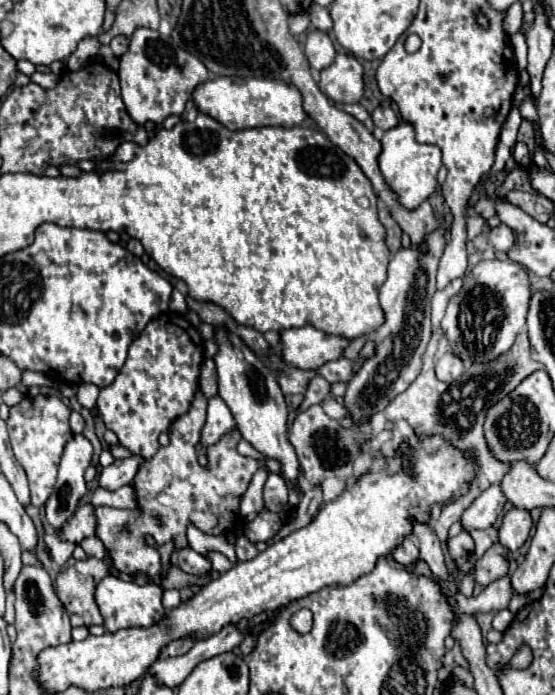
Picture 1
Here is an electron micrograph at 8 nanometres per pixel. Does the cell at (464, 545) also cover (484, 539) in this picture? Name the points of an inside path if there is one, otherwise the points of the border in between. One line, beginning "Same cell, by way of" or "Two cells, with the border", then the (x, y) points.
Two cells, with the border (469, 557), (474, 553), (475, 550), (475, 542), (472, 536), (470, 536), (470, 533)

